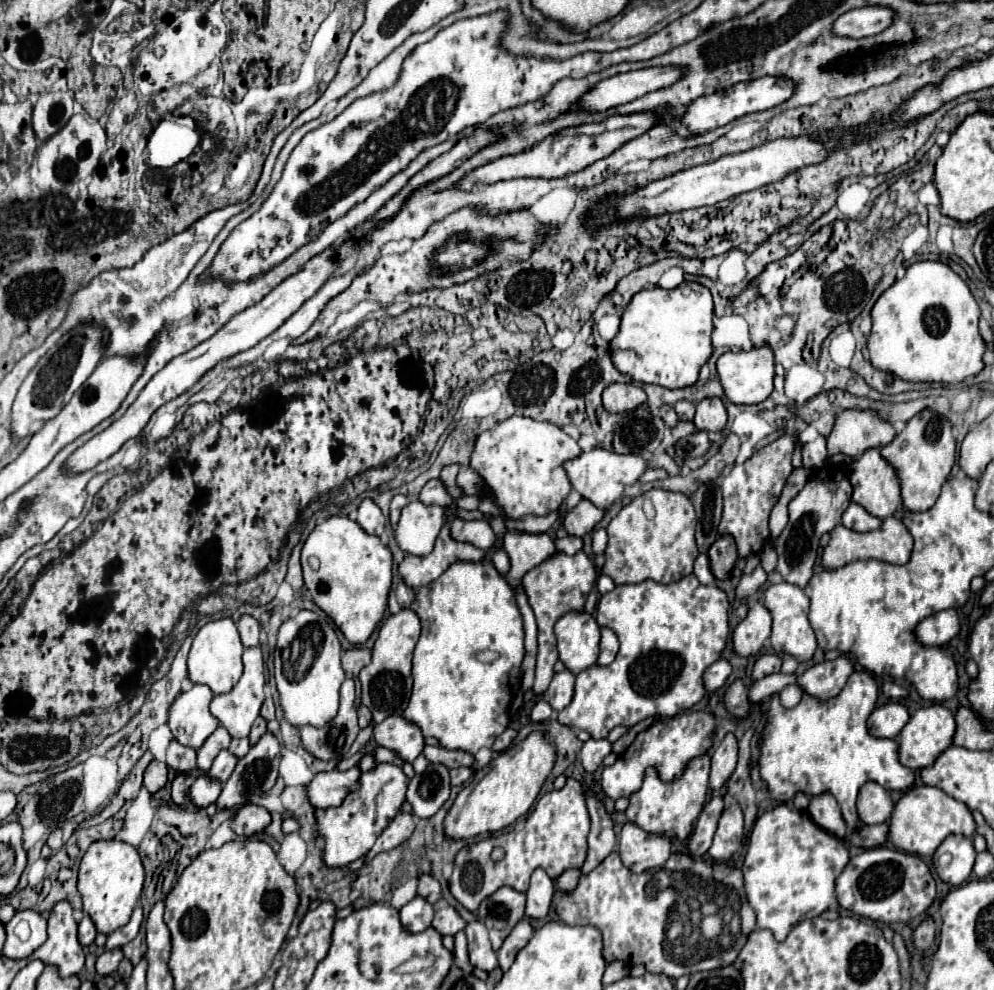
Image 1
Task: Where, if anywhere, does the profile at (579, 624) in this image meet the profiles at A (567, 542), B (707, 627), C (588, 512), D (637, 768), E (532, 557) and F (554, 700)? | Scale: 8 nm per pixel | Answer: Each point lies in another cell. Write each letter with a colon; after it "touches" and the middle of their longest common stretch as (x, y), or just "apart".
A: apart
B: touches (585, 668)
C: apart
D: apart
E: apart
F: touches (570, 671)

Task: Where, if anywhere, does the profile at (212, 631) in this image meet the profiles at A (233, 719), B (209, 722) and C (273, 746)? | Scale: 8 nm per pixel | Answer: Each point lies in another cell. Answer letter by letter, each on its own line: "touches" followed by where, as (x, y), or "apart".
A: touches (238, 679)
B: touches (206, 686)
C: apart

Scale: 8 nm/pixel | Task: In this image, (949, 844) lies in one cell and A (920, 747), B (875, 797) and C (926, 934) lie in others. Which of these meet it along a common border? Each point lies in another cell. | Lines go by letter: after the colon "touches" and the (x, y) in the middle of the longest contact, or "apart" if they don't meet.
A: apart
B: apart
C: apart

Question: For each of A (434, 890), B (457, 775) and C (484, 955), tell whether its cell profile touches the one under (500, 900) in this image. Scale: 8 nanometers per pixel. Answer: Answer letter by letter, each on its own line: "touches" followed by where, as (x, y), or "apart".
A: apart
B: apart
C: touches (488, 934)

